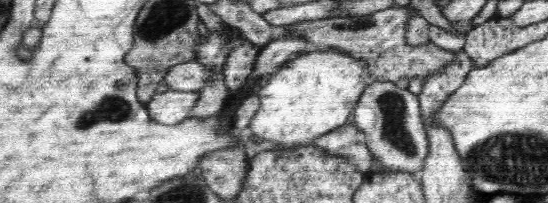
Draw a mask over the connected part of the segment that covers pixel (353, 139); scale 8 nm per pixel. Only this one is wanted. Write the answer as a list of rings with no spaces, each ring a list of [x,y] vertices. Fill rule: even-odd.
[[[353,119],[337,130],[318,138],[311,147],[319,147],[330,155],[341,155],[351,160],[362,173],[370,172],[372,154],[366,136],[356,127]]]

